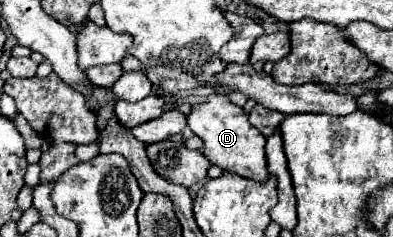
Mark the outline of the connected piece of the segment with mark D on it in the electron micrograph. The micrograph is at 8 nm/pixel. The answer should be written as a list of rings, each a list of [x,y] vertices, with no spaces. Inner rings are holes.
[[[210,95],[206,103],[192,105],[192,113],[188,115],[188,127],[204,141],[204,155],[212,165],[218,165],[222,171],[240,175],[244,179],[266,181],[266,137],[250,125],[248,115],[242,107],[236,107],[228,101],[226,95]]]

